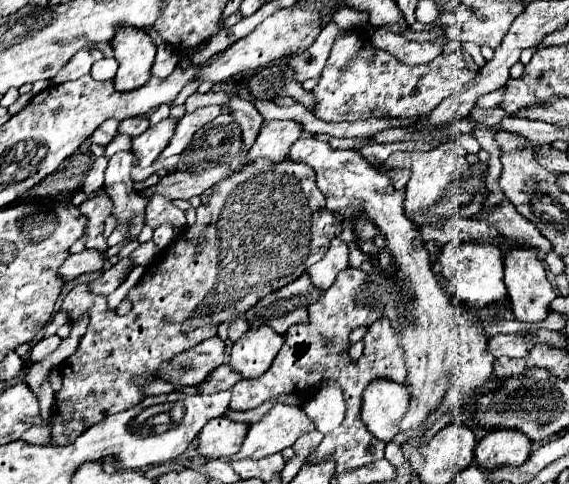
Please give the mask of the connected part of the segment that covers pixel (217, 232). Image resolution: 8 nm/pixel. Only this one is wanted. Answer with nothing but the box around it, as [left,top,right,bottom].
[52,157,342,445]

